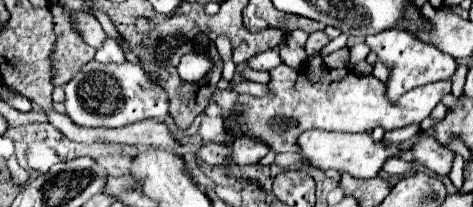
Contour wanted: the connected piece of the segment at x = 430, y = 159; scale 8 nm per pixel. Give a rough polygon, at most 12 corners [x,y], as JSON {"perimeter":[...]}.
{"perimeter":[[423,130],[411,148],[413,158],[447,176],[453,152]]}

